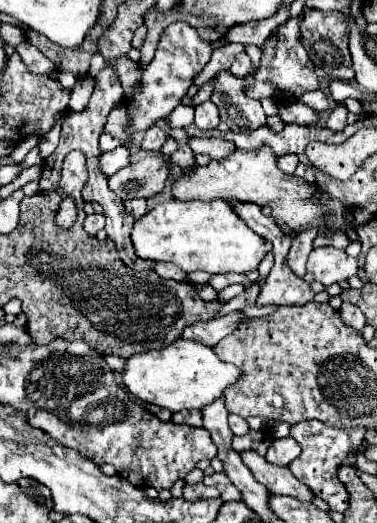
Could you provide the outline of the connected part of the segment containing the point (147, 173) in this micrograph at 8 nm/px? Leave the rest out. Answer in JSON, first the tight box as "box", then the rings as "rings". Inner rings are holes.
{"box":[108,155,168,201],"rings":[[[154,155],[120,169],[108,179],[108,183],[110,189],[124,201],[134,197],[148,199],[164,189],[166,177],[168,177],[168,167],[162,155]]]}

